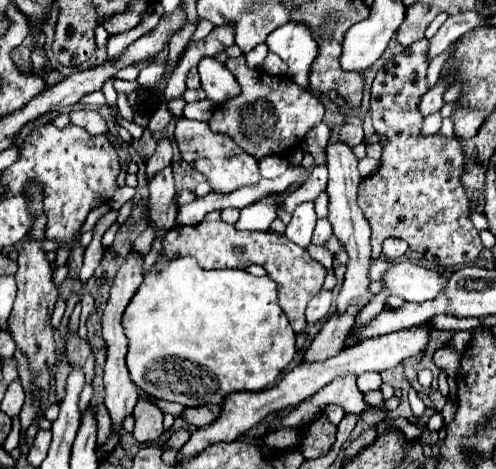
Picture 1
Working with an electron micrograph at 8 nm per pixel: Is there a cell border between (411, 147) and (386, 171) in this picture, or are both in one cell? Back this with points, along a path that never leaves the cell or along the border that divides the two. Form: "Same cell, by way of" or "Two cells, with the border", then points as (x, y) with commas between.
Same cell, by way of (388, 168)

